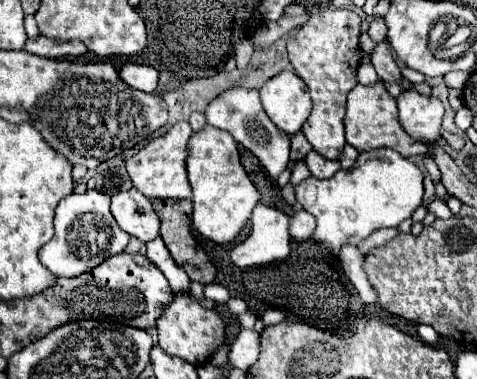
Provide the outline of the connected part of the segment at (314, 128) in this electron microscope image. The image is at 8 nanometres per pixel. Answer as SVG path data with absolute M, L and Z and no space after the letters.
M326 9L310 13L308 21L288 37L288 57L296 73L308 85L308 91L314 101L314 109L308 121L302 127L302 133L326 159L338 159L346 141L344 141L344 113L346 113L346 95L358 83L356 69L362 59L358 45L360 37L360 17L348 9Z

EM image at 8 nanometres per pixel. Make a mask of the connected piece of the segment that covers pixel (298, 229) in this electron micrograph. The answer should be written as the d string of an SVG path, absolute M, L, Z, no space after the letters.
M300 209L290 217L290 235L294 239L298 239L298 241L310 239L312 237L312 229L314 229L314 217L308 211Z

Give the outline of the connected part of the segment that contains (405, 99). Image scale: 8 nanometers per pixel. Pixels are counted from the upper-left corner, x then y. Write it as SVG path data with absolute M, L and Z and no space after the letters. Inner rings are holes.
M412 89L398 97L400 123L404 131L418 143L436 143L440 139L440 123L444 115L442 101L424 97Z

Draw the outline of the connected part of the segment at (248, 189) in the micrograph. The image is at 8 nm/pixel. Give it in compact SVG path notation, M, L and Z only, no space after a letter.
M204 125L200 131L192 133L188 141L188 161L186 161L188 179L192 185L194 201L194 219L192 225L200 235L208 237L214 243L230 243L248 223L252 209L260 201L260 193L254 183L248 179L240 155L238 143L216 127Z

